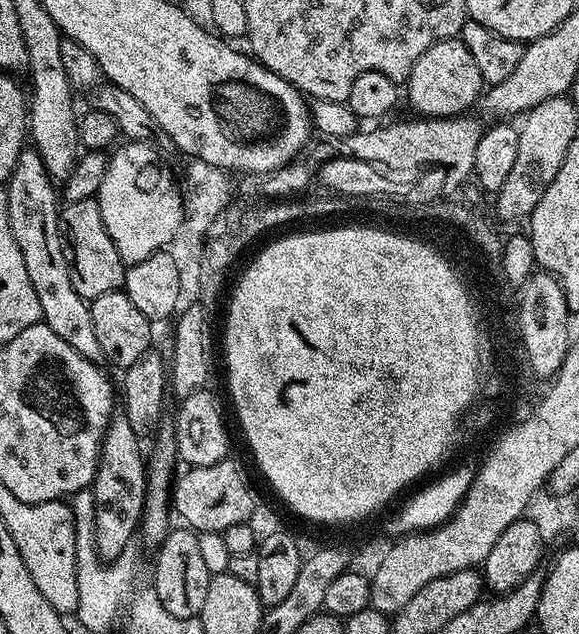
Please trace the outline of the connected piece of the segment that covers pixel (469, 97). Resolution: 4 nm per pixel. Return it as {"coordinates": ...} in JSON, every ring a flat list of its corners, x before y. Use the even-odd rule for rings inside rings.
{"coordinates":[[458,37,446,38,429,47,421,60,413,64,413,72,405,83,405,102,424,119,453,118,466,115,484,89,481,71,473,61,469,48,465,48]]}

